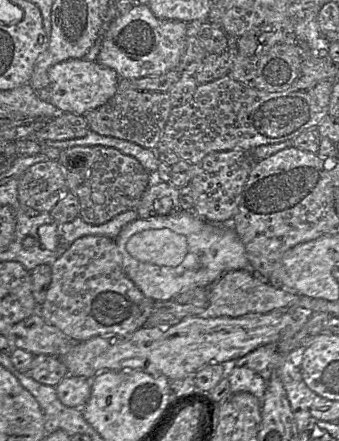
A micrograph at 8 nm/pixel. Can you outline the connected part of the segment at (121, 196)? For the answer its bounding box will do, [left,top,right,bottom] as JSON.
[57,147,152,225]

